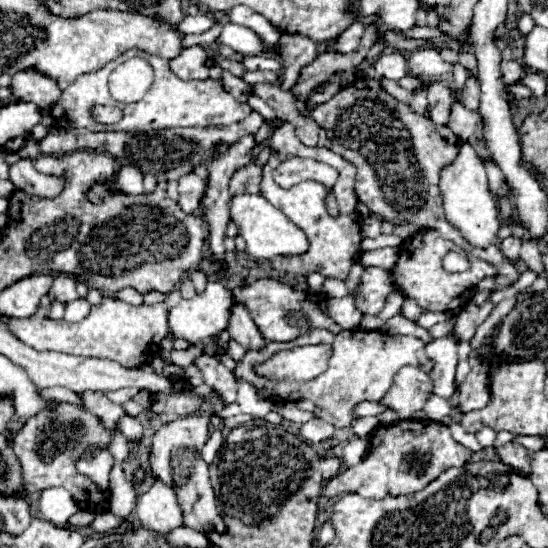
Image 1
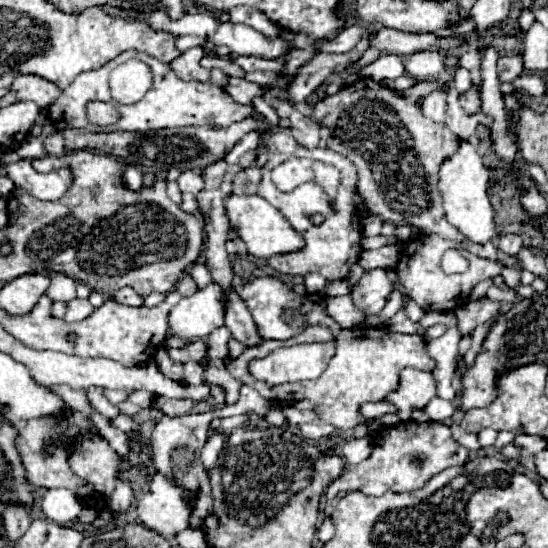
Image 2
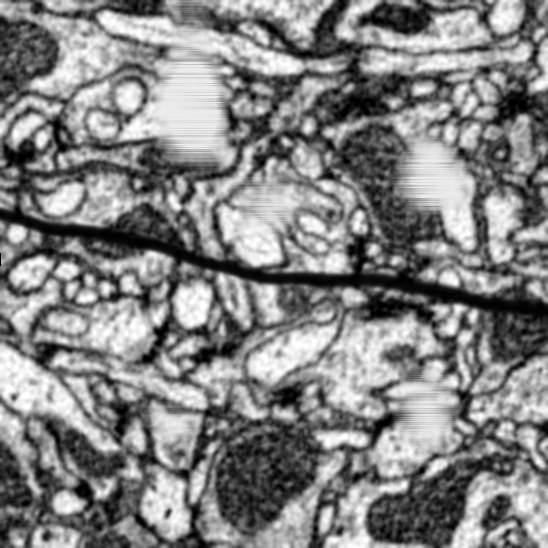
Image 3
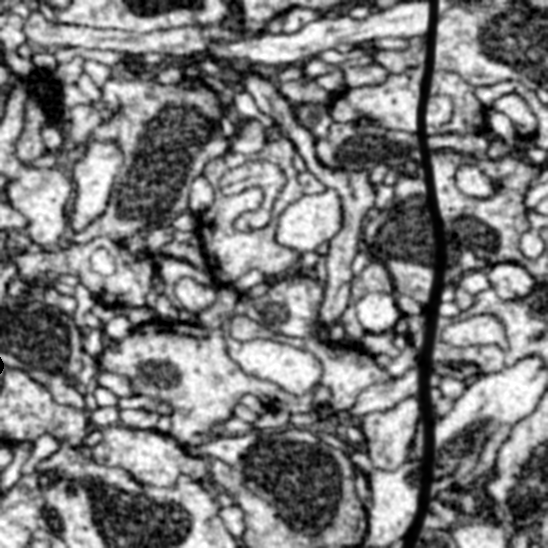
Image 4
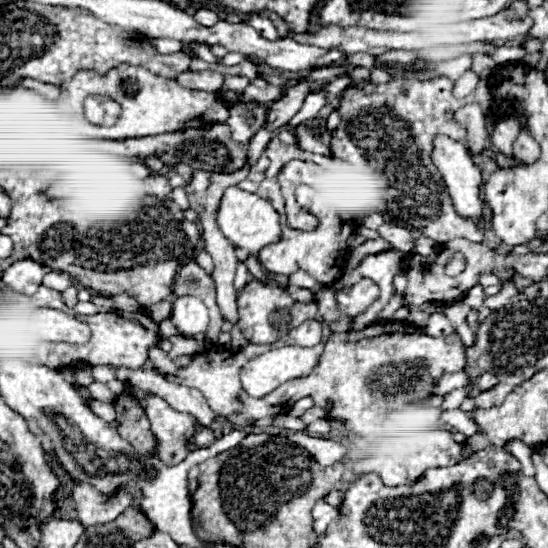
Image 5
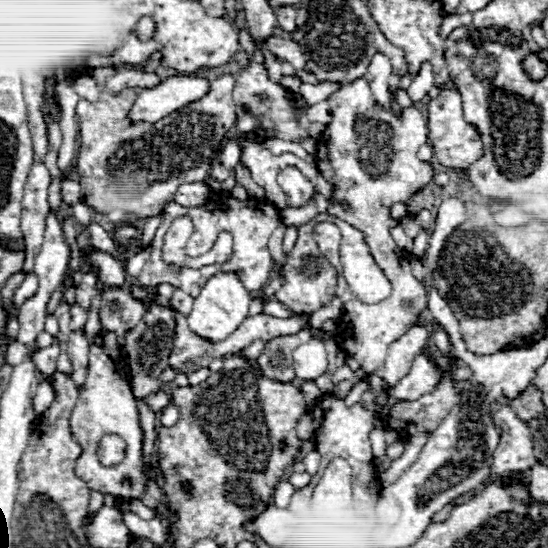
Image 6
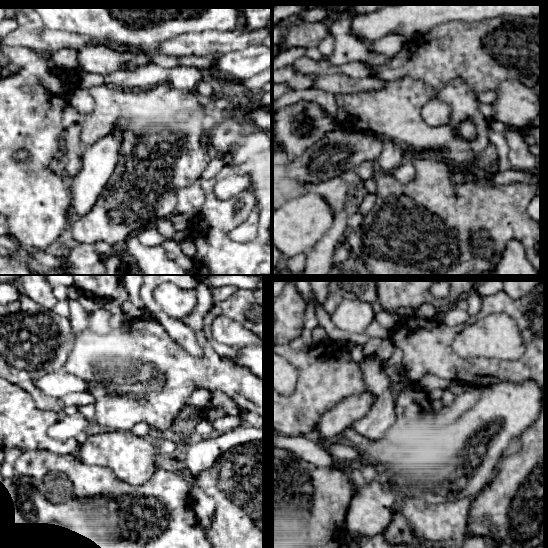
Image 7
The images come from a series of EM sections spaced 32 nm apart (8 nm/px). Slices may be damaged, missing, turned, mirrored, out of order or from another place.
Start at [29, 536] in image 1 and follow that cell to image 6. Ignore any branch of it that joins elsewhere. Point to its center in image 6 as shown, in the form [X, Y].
[547, 484]

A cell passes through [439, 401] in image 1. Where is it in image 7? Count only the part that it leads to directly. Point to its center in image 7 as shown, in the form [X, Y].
[69, 427]

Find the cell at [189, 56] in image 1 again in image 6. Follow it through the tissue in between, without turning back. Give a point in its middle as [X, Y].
[79, 354]

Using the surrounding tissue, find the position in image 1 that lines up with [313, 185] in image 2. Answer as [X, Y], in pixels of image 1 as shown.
[313, 185]

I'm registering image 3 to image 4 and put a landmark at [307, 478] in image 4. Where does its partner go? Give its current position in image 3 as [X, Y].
[252, 475]

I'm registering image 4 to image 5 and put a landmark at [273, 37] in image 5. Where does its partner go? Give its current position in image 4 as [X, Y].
[287, 32]

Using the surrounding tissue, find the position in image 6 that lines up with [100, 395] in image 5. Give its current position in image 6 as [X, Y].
[401, 447]

